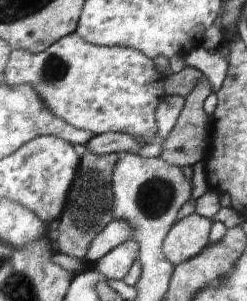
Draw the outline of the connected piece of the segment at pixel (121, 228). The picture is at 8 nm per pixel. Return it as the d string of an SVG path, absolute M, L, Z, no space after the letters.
M113 220L96 238L93 238L92 244L86 254L85 260L88 262L97 262L109 254L117 246L131 240L133 237L133 228L127 220Z

